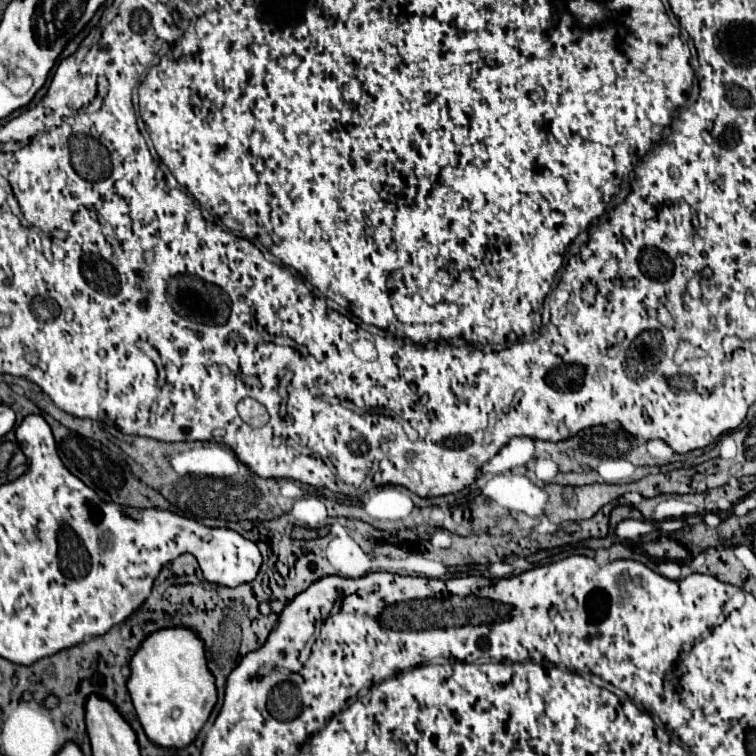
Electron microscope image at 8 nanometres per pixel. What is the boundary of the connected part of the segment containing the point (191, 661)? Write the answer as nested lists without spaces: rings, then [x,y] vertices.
[[[176,627],[152,633],[130,661],[128,691],[146,737],[166,749],[188,747],[216,705],[214,677],[206,667],[204,643],[192,629]]]

